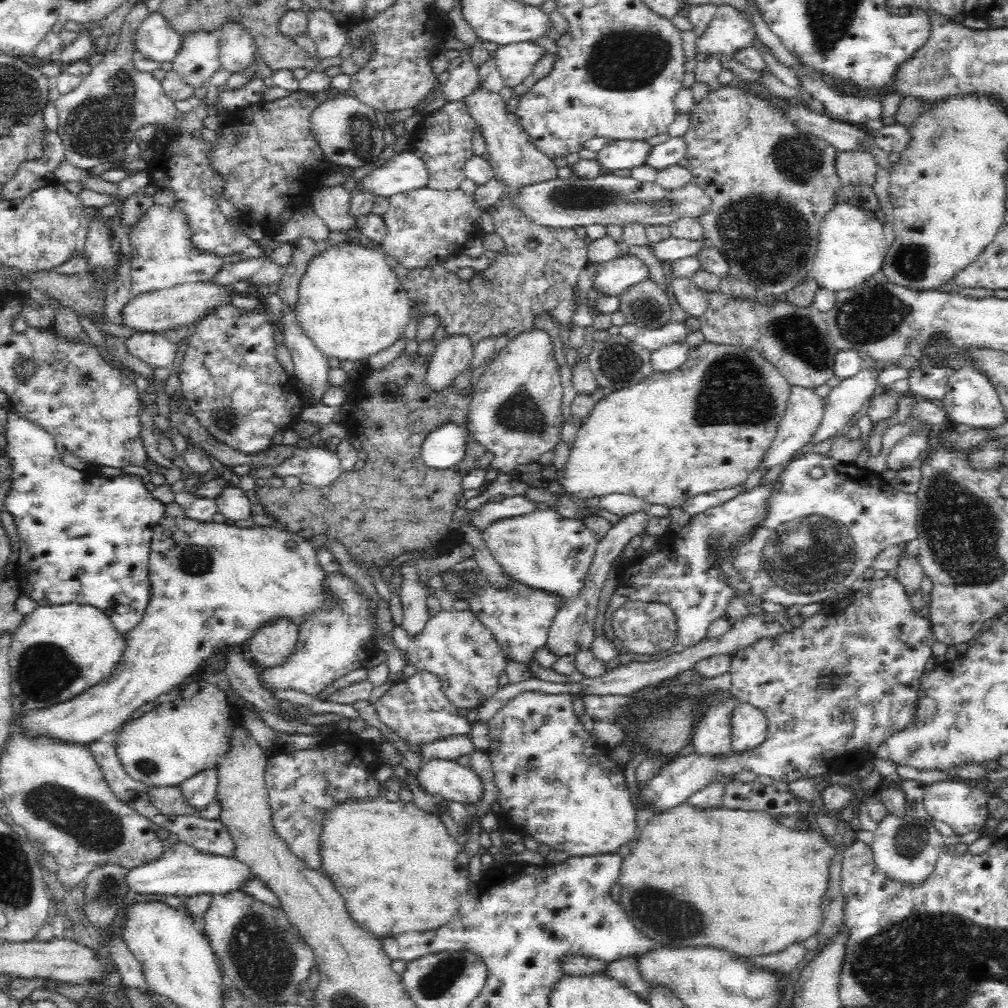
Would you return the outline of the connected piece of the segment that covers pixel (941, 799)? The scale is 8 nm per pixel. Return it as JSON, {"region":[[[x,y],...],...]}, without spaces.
{"region":[[[958,779],[937,781],[935,783],[924,784],[923,805],[927,813],[933,820],[940,820],[950,826],[955,835],[962,836],[972,831],[981,831],[989,818],[987,802],[991,798],[991,793],[969,786]]]}

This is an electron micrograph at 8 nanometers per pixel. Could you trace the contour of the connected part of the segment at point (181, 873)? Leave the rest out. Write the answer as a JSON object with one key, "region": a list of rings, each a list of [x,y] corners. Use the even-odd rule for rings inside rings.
{"region":[[[179,842],[171,845],[153,863],[141,864],[127,871],[125,884],[138,894],[174,894],[186,899],[201,894],[216,896],[240,891],[252,877],[256,877],[252,869],[245,862],[236,860],[235,856],[228,858],[204,854],[192,845]]]}

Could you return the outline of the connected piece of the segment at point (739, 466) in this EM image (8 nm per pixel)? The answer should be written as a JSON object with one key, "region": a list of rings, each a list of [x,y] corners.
{"region":[[[706,341],[696,348],[690,348],[686,362],[674,369],[672,372],[652,371],[642,382],[632,387],[624,387],[612,391],[597,401],[588,415],[588,418],[579,426],[573,447],[570,448],[569,457],[565,464],[565,475],[556,474],[557,482],[564,490],[585,502],[591,497],[601,497],[604,494],[618,492],[631,494],[645,500],[647,507],[652,504],[662,504],[667,508],[681,507],[689,498],[706,494],[713,490],[724,490],[738,484],[744,484],[749,474],[762,466],[763,456],[773,443],[778,432],[778,425],[785,415],[791,384],[785,379],[780,369],[766,360],[762,350],[748,349],[744,344],[716,344],[713,341]]]}

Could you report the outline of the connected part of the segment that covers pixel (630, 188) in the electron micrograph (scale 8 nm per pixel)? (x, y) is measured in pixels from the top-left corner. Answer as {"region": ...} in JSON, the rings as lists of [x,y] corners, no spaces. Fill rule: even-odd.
{"region":[[[576,173],[565,179],[544,181],[522,187],[521,206],[528,217],[534,218],[538,224],[552,228],[574,228],[588,224],[625,224],[640,223],[646,226],[669,225],[676,220],[688,217],[706,216],[714,206],[712,198],[696,181],[676,189],[662,188],[655,181],[638,182],[630,176],[602,174],[594,178],[580,178]]]}

